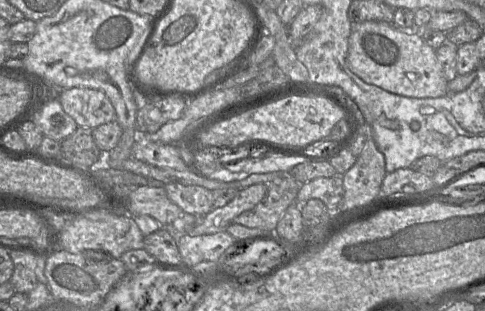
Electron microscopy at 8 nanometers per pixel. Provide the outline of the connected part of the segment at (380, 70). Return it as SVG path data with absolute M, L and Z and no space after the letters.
M365 21L352 24L347 63L364 82L390 93L412 98L438 98L448 94L448 81L443 75L436 50L416 30L402 31L392 23Z

